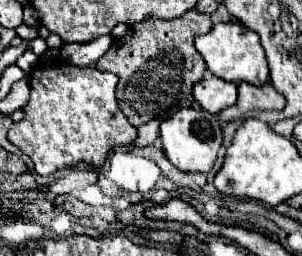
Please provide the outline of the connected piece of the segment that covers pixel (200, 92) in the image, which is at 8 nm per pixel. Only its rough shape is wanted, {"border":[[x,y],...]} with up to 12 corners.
{"border":[[209,77],[193,87],[205,111],[215,115],[237,101],[237,85]]}

